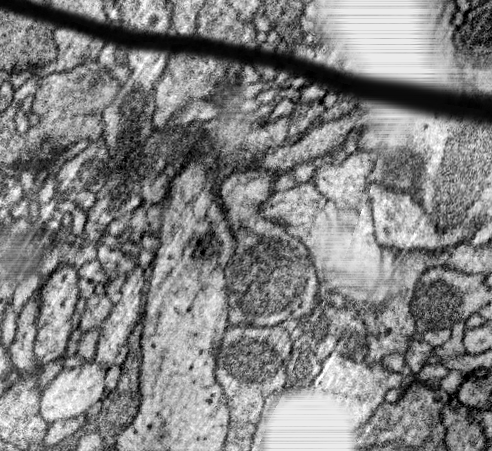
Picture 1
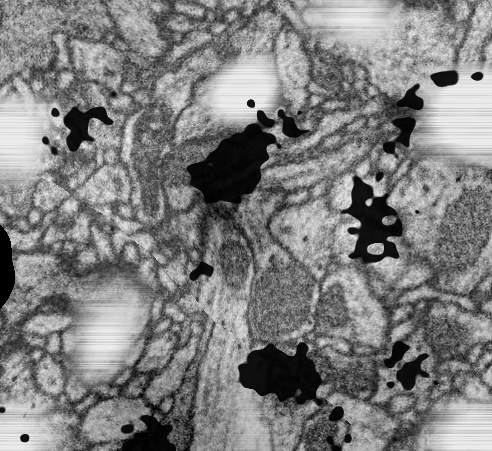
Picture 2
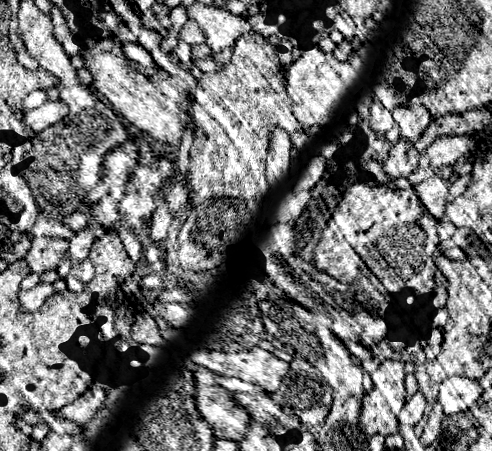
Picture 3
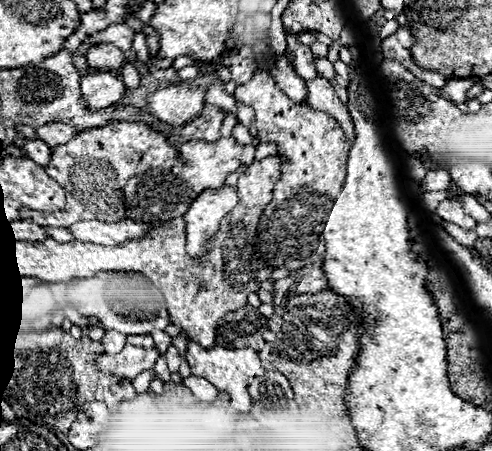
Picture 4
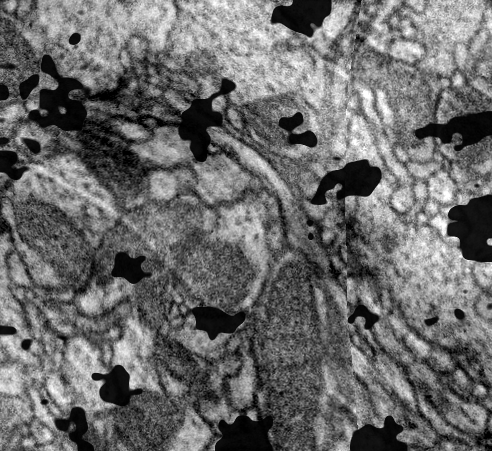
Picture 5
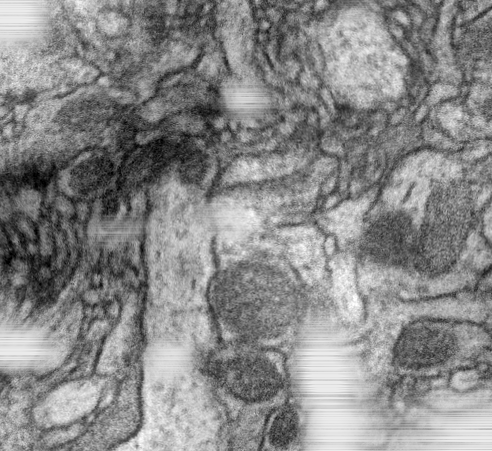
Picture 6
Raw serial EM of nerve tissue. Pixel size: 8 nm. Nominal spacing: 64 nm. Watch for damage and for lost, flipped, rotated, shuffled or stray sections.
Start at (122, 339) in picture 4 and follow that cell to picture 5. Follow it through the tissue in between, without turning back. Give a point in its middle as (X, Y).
(8, 380)

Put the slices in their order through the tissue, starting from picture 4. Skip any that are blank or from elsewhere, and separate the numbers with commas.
4, 6, 1, 2, 3, 5

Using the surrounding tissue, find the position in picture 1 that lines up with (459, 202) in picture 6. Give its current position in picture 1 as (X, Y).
(482, 138)

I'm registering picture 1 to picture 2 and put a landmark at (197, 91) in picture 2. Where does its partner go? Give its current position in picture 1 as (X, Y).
(169, 63)

